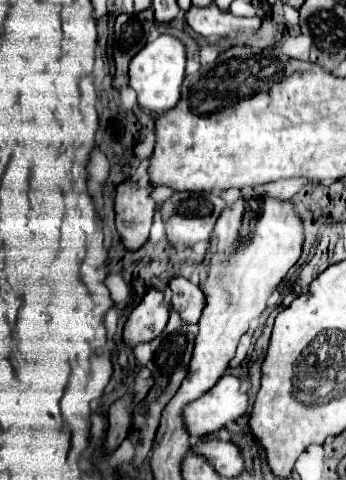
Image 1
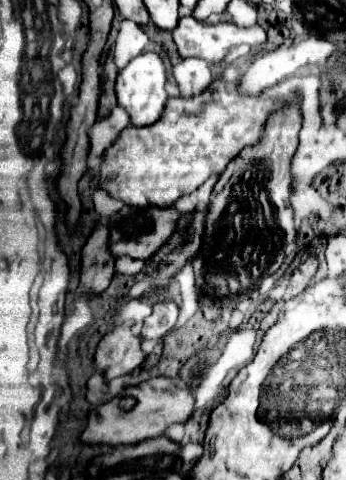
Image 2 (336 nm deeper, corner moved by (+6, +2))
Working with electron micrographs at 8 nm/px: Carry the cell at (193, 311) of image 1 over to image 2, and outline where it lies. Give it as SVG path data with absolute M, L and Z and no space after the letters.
M171 301L155 303L153 305L153 313L143 323L141 339L143 341L151 341L151 339L165 337L171 331L171 327L175 325L177 315L179 315L179 309L177 309L175 303L171 303Z

